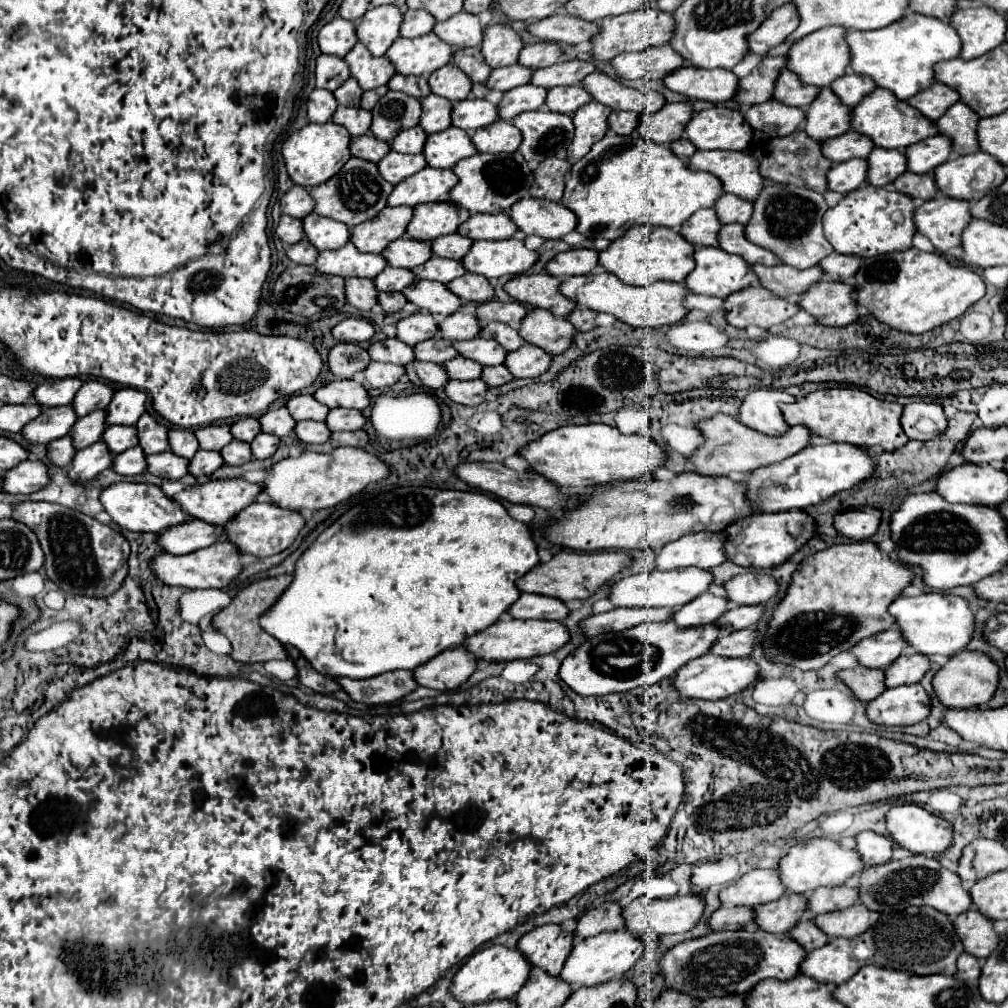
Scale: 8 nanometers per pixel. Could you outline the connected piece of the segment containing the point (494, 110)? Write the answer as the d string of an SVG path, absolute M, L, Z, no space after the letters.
M462 99L452 107L452 125L464 131L476 131L498 121L498 107L486 99Z

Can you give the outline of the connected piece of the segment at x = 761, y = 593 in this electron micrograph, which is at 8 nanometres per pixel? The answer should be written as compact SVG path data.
M750 571L736 575L726 585L728 599L736 605L760 605L778 595L778 581L764 571Z

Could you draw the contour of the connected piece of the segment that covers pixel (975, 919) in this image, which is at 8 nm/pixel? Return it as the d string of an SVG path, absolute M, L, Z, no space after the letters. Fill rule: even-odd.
M968 909L960 913L954 921L958 939L962 939L964 951L976 959L988 957L998 945L998 933L992 927L992 921L986 919L978 909Z

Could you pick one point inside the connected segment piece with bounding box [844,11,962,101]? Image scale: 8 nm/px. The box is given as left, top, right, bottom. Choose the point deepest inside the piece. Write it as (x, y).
(899, 57)

